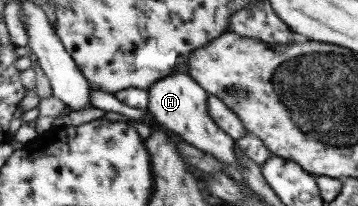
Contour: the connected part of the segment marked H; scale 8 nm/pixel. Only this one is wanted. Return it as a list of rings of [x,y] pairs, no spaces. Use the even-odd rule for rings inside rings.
[[[170,73],[153,81],[146,91],[148,104],[145,110],[151,114],[155,123],[171,133],[173,137],[180,137],[183,142],[218,160],[224,166],[224,173],[231,180],[247,185],[244,184],[242,166],[234,153],[234,140],[208,115],[207,98],[209,96],[187,73]]]

